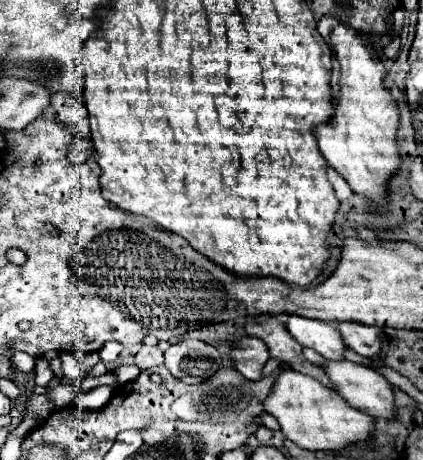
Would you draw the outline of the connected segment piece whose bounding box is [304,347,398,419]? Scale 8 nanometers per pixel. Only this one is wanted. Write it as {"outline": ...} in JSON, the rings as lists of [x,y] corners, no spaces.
{"outline":[[[304,347],[304,359],[308,361],[316,361],[316,363],[324,363],[324,371],[328,373],[330,381],[334,383],[336,391],[340,395],[344,395],[344,399],[354,407],[354,409],[362,409],[364,413],[380,419],[390,419],[398,407],[394,405],[394,389],[392,385],[386,381],[384,375],[380,375],[378,371],[370,369],[370,367],[364,367],[364,365],[356,365],[356,363],[350,363],[350,361],[328,361],[328,359],[322,359],[318,357],[318,353],[310,347]]]}

